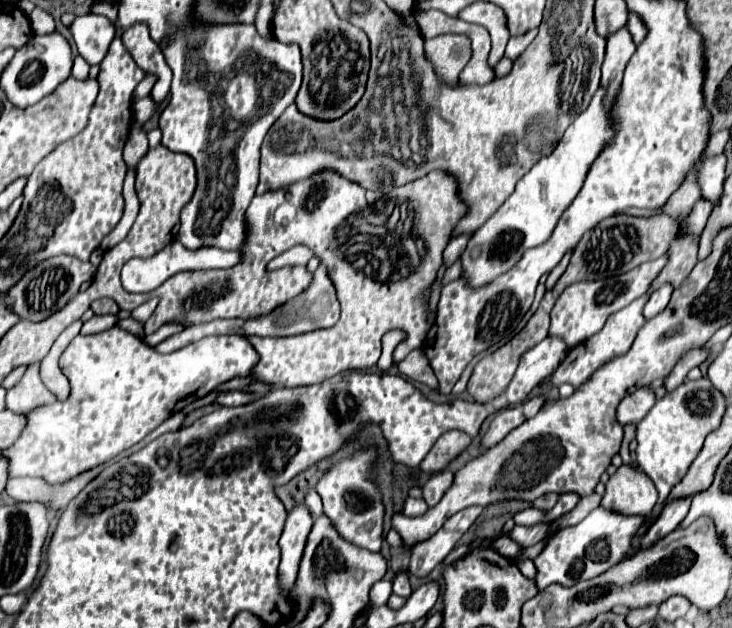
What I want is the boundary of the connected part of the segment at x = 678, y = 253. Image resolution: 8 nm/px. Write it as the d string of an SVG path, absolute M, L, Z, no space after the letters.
M677 237L671 243L671 247L667 251L669 263L659 273L659 277L655 279L651 291L655 291L657 287L661 287L667 281L673 287L679 287L685 281L685 277L689 275L689 271L697 263L697 243L699 243L699 239L693 239L693 237Z

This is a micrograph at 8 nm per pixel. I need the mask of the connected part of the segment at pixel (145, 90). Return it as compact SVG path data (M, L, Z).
M147 74L147 77L137 85L137 89L135 89L135 95L133 95L133 97L135 97L135 99L143 99L143 97L147 97L147 95L151 93L151 89L153 89L156 81L157 76Z

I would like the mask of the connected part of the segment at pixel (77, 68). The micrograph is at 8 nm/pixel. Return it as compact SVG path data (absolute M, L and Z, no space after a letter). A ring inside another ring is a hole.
M75 59L73 61L73 69L71 69L71 75L75 79L86 79L89 76L90 65L83 61L83 59Z

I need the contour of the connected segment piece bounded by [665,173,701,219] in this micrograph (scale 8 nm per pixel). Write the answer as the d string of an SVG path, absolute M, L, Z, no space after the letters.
M691 173L691 175L687 177L687 181L683 183L683 187L669 199L669 203L665 205L665 211L667 211L667 215L679 219L679 217L683 217L691 207L695 207L695 203L697 203L699 199L701 199L701 191L699 191L699 187L697 187L697 183L695 183L695 175Z

